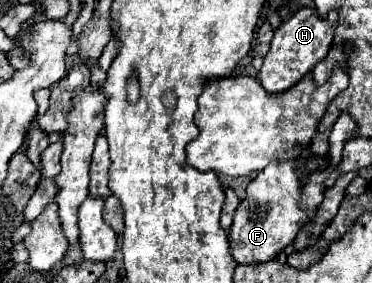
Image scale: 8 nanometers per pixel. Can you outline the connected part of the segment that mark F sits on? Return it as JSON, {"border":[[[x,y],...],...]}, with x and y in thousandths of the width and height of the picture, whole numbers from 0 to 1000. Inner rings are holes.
{"border":[[[914,403],[903,424],[892,473],[887,473],[887,572],[876,601],[844,601],[828,615],[823,643],[806,643],[806,615],[796,608],[796,565],[774,572],[726,572],[715,601],[694,615],[683,643],[661,664],[661,700],[645,714],[640,742],[629,749],[629,777],[613,820],[618,898],[640,933],[694,933],[737,919],[747,898],[763,890],[774,862],[790,855],[806,806],[833,784],[844,742],[860,728],[871,700],[871,636],[919,565],[919,516],[935,488],[957,466],[957,431],[935,403]]]}

